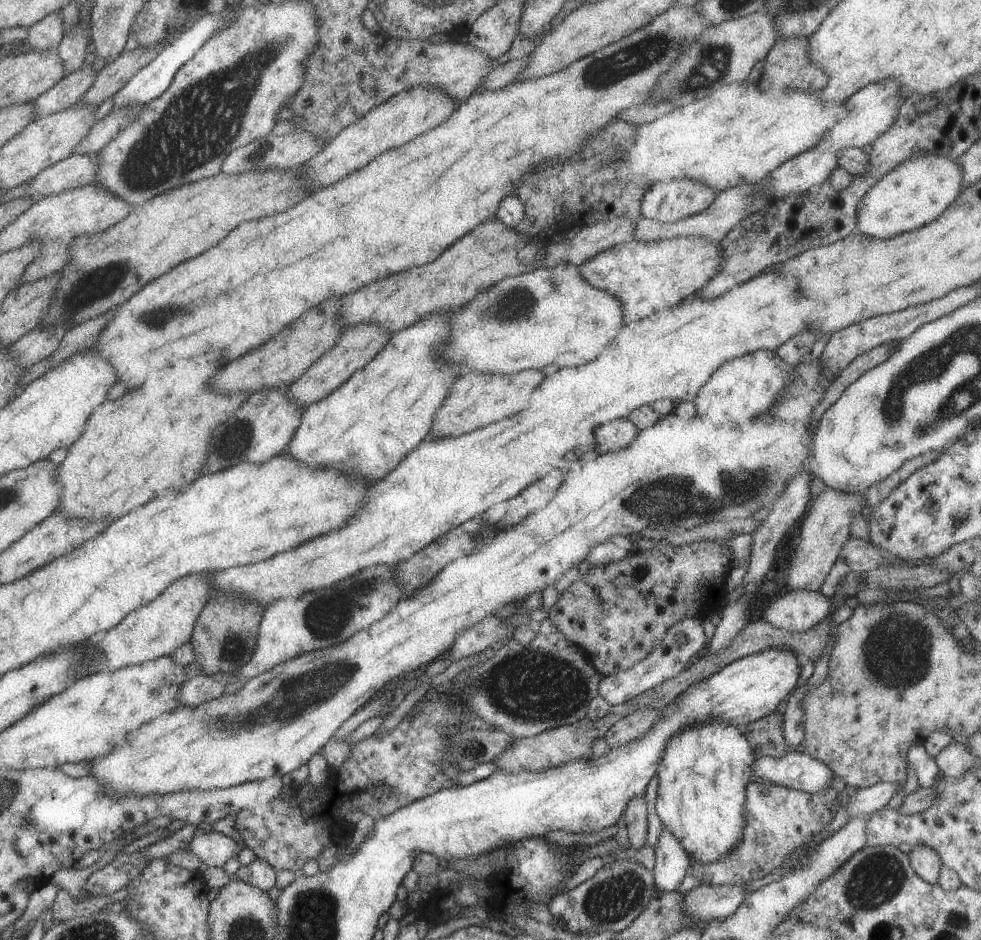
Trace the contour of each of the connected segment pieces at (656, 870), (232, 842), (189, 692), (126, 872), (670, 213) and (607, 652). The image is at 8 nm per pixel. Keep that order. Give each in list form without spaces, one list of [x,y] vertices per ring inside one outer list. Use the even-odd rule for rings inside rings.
[[[662,826],[659,832],[657,844],[654,846],[654,856],[655,864],[651,872],[656,891],[677,890],[683,878],[689,874],[689,856],[665,826]]]
[[[210,832],[193,834],[186,849],[205,866],[222,868],[229,858],[237,857],[243,847],[234,836]]]
[[[195,676],[194,678],[188,678],[183,684],[179,684],[179,690],[177,690],[177,702],[178,705],[184,706],[199,706],[218,698],[223,694],[220,691],[223,688],[223,684],[219,684],[217,680],[213,680],[211,676]]]
[[[141,849],[131,854],[119,853],[109,864],[96,870],[85,880],[83,890],[89,895],[111,895],[125,887],[149,862],[140,852]]]
[[[685,178],[655,182],[641,198],[640,215],[661,223],[676,222],[705,210],[716,194],[713,188]]]
[[[665,540],[652,549],[633,550],[617,562],[591,566],[561,594],[548,610],[548,620],[559,633],[576,645],[601,677],[617,674],[643,660],[665,636],[667,628],[683,618],[708,618],[722,608],[726,596],[731,554],[725,540],[695,540],[691,544],[671,546]]]

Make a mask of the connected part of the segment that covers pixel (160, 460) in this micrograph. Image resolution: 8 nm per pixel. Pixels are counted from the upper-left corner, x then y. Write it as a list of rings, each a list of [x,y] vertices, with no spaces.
[[[221,352],[199,354],[195,358],[181,360],[177,366],[165,366],[157,372],[149,372],[139,388],[131,388],[123,396],[107,400],[95,408],[87,418],[83,436],[68,447],[65,460],[55,466],[55,480],[59,484],[57,512],[67,518],[87,522],[115,521],[160,494],[175,492],[192,484],[200,476],[201,466],[206,464],[207,446],[211,442],[213,428],[223,424],[250,396],[249,392],[217,394],[209,388],[211,376],[221,366]]]

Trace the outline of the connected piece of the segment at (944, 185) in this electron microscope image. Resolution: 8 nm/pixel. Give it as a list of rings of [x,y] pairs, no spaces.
[[[945,156],[909,158],[863,194],[855,210],[855,231],[877,240],[895,238],[935,220],[960,192],[961,168],[957,162]]]

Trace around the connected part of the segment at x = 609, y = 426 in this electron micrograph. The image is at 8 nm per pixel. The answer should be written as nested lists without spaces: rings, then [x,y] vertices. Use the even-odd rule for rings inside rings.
[[[626,417],[611,420],[594,431],[596,446],[603,454],[627,448],[637,434],[639,431]]]

